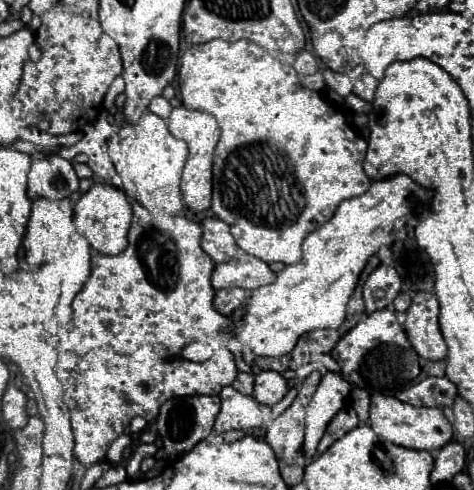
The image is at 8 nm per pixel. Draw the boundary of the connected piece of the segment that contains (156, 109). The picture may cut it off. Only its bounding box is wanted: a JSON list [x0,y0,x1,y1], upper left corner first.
[148,95,172,119]

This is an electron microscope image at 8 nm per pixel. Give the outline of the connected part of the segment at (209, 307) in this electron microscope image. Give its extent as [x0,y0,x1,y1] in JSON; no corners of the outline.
[56,203,238,467]

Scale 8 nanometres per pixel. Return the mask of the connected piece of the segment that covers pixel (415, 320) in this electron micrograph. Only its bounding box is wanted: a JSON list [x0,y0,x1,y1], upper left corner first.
[404,293,446,361]

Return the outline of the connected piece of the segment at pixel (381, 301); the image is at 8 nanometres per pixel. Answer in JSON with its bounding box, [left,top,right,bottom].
[364,265,402,313]

